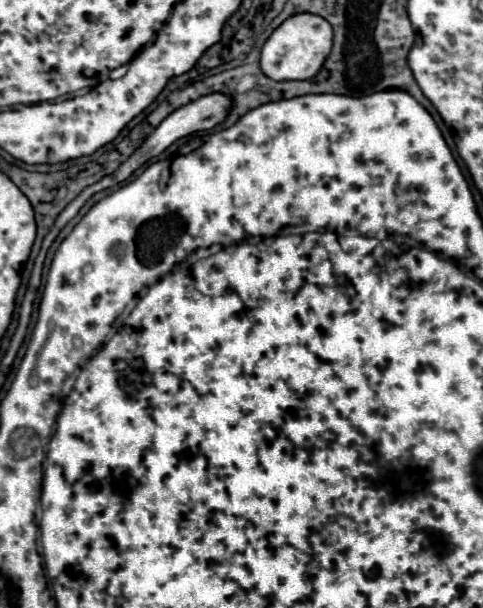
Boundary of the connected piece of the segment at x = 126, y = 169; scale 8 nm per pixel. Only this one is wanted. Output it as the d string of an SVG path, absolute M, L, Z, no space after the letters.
M210 93L210 95L204 95L204 97L200 97L200 99L196 99L196 101L190 101L186 107L180 107L180 109L176 109L174 113L170 113L158 127L156 127L156 131L152 133L152 135L148 135L146 137L146 141L144 141L144 145L142 147L138 147L132 155L130 155L130 159L126 159L120 167L118 167L118 171L114 171L112 175L108 175L108 177L104 177L102 181L98 181L98 183L94 183L94 185L90 185L90 187L86 187L72 203L68 203L66 205L66 209L58 215L58 219L56 219L56 223L52 225L52 229L50 229L50 233L44 237L44 241L42 241L42 249L40 249L40 257L36 259L36 265L34 265L34 271L32 271L32 277L30 277L30 287L32 289L36 289L38 285L40 285L40 273L42 273L42 261L44 261L44 257L46 257L46 249L50 247L50 243L56 239L56 235L60 233L60 229L84 207L84 203L94 195L94 193L98 193L98 191L102 191L102 189L108 189L108 187L112 187L112 185L116 185L116 183L122 183L124 179L128 179L140 165L144 165L148 159L152 159L152 157L158 157L164 149L168 149L174 141L178 141L178 139L182 139L182 137L186 137L186 135L190 135L190 133L196 133L196 131L210 131L210 129L214 129L216 125L220 125L226 117L228 117L228 113L230 113L230 109L232 109L232 97L228 97L228 95L224 95L224 93Z

